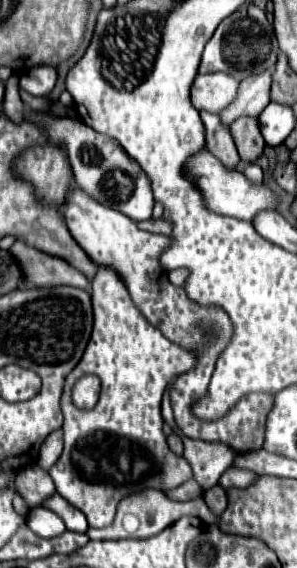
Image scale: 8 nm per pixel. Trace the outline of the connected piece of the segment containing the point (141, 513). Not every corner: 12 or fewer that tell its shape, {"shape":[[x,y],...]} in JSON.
{"shape":[[143,489],[119,501],[109,527],[91,539],[147,539],[189,513],[217,517],[203,497],[179,503]]}

